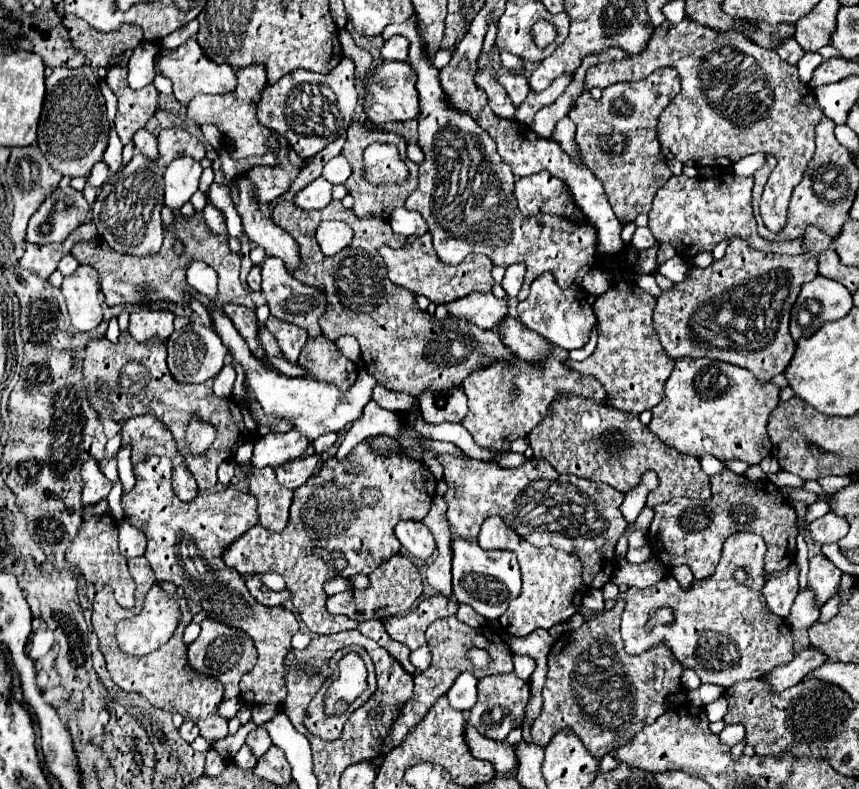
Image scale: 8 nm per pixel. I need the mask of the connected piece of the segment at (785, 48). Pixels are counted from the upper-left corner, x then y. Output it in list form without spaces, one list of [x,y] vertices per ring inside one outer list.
[[[785,39],[785,43],[781,43],[781,47],[775,49],[777,55],[781,59],[785,59],[787,63],[791,65],[797,65],[797,61],[803,57],[805,51],[801,51],[801,47],[797,47],[797,41],[795,39]]]

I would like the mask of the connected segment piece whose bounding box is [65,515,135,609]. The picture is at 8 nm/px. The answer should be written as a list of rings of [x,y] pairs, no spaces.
[[[93,515],[89,519],[83,521],[81,531],[77,535],[77,539],[69,545],[67,551],[67,561],[83,573],[87,583],[93,583],[95,587],[103,587],[103,585],[111,585],[115,591],[115,601],[123,607],[123,609],[133,609],[135,605],[135,583],[129,575],[127,569],[127,559],[119,553],[119,545],[117,545],[117,521],[109,515]]]

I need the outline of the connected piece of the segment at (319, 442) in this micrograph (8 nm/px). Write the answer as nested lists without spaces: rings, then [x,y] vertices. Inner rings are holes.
[[[327,433],[327,435],[321,435],[321,437],[315,439],[312,445],[317,454],[322,454],[325,453],[327,449],[331,449],[331,447],[335,445],[335,441],[337,441],[337,433]]]

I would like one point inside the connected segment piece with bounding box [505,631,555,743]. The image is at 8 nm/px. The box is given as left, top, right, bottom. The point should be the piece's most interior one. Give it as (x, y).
(537, 645)

